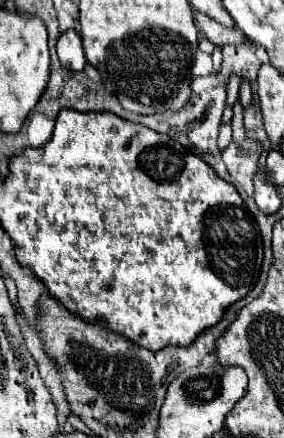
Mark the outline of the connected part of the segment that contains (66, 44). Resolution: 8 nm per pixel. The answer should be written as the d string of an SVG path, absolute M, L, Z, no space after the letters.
M74 29L60 35L60 39L56 43L56 51L58 51L58 59L60 59L64 69L84 71L88 61L86 61L86 55L84 55L82 39L78 37L78 33Z

